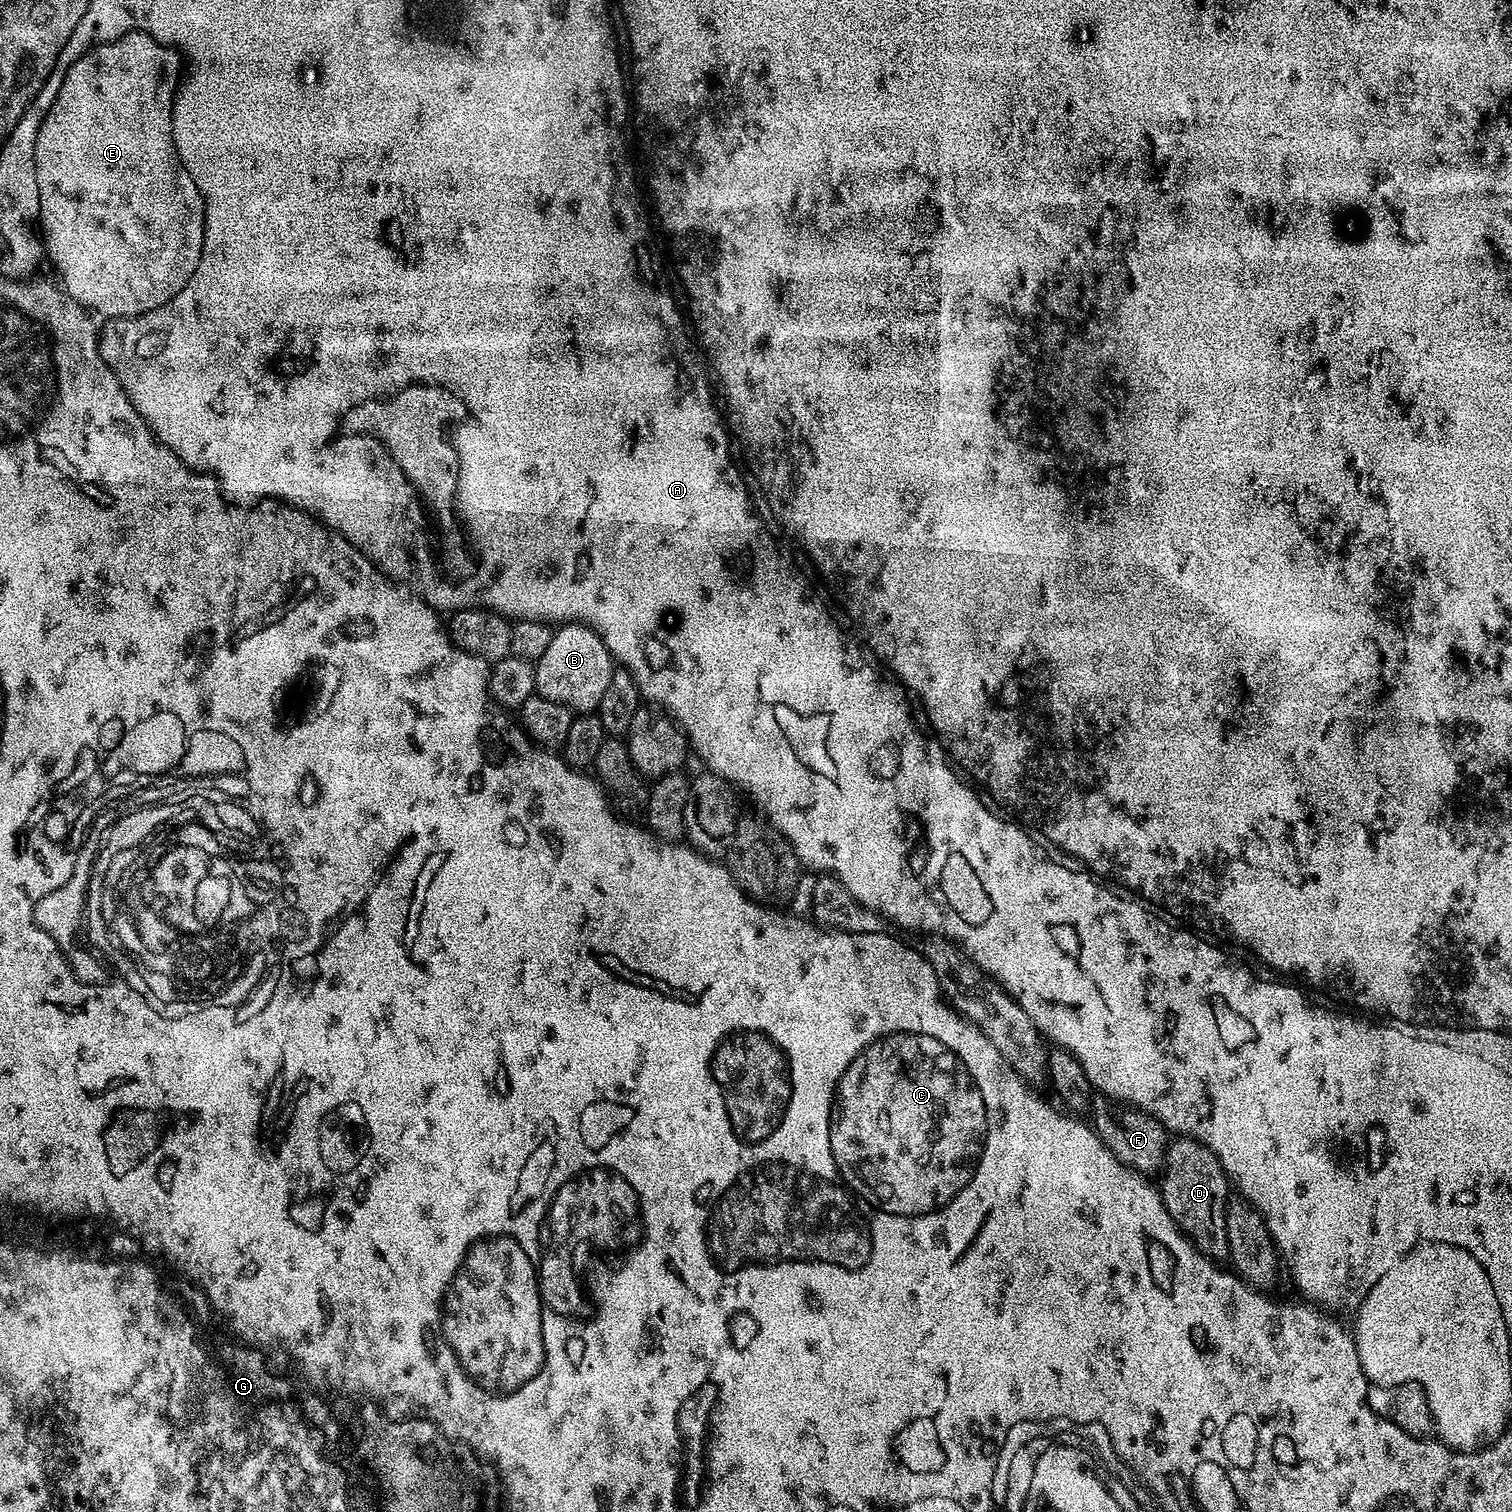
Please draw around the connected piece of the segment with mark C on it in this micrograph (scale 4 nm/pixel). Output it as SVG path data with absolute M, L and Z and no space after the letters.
M888 1028L888 1032L872 1032L848 1056L848 1064L836 1072L836 1080L828 1088L828 1108L824 1108L824 1144L828 1144L836 1184L852 1208L864 1208L872 1216L924 1220L924 1216L948 1212L980 1176L988 1140L1000 1128L1000 1124L992 1124L992 1116L1004 1116L1004 1112L988 1108L988 1096L980 1088L972 1064L948 1040L940 1040L936 1032L924 1032L924 1028Z

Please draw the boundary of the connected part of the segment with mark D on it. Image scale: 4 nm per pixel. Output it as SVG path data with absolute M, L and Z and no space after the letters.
M1176 1138L1169 1143L1166 1168L1170 1174L1158 1191L1170 1218L1202 1255L1213 1262L1227 1261L1234 1243L1228 1236L1230 1181L1220 1160L1199 1141Z

